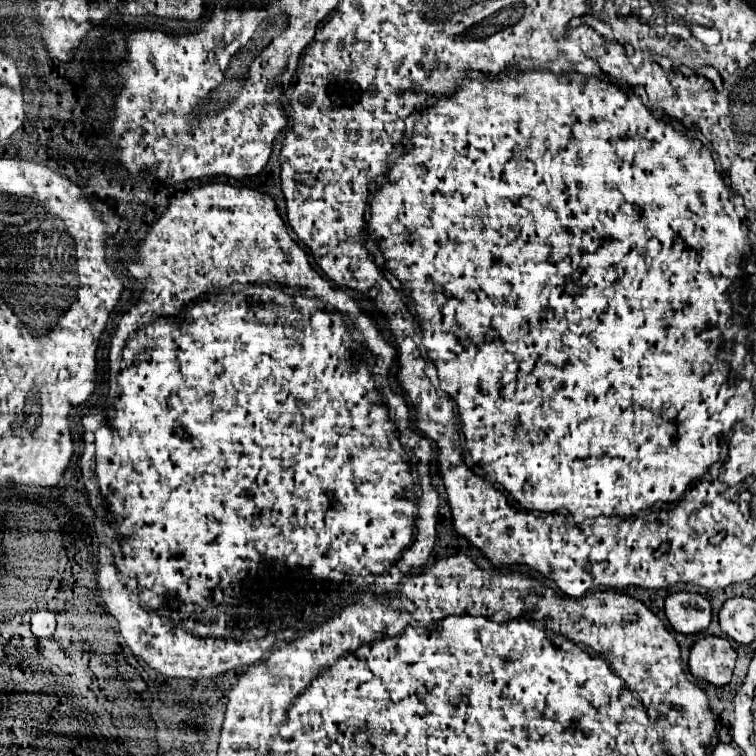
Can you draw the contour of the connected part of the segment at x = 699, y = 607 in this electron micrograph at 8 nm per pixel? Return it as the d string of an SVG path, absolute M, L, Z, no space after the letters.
M676 592L666 598L666 618L674 632L680 634L702 634L712 620L710 602L702 594Z

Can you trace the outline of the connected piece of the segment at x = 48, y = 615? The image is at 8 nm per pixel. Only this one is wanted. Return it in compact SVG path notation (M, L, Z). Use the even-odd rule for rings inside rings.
M40 610L32 614L32 634L36 638L50 638L56 628L56 614L50 610Z

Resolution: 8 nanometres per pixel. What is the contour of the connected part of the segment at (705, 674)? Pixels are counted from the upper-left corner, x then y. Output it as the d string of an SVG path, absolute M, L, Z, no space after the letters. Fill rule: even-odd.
M704 636L690 650L690 674L714 686L726 686L732 678L736 652L726 638Z

